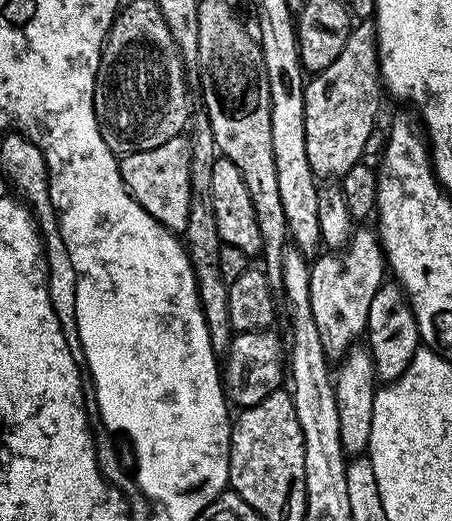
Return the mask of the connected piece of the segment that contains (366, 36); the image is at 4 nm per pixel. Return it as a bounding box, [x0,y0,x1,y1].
[304,22,382,178]

